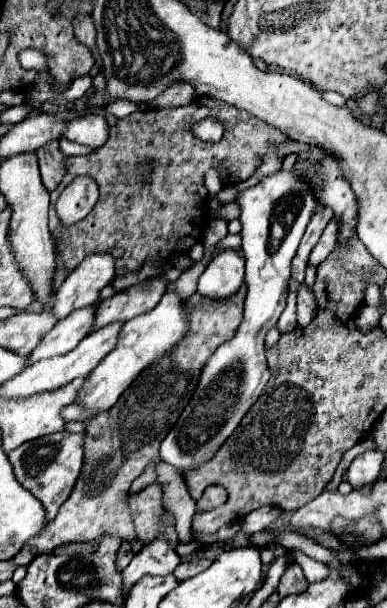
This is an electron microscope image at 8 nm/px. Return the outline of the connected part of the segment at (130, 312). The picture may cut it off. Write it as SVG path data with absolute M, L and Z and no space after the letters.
M154 277L136 287L128 287L126 291L116 293L110 299L100 301L96 307L92 331L100 329L104 325L110 325L114 321L124 323L136 315L152 311L160 303L162 295L166 293L166 285L168 285L168 281Z

